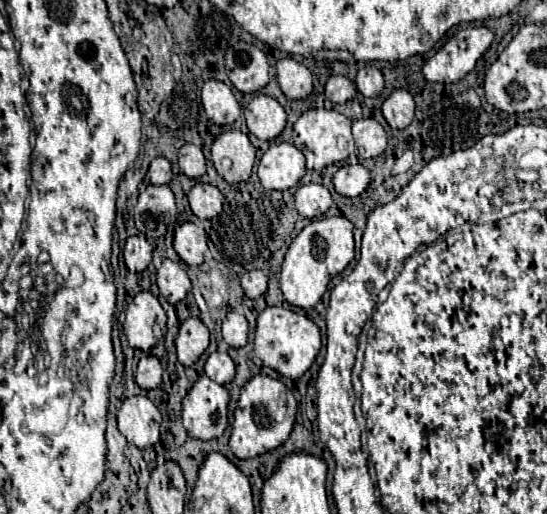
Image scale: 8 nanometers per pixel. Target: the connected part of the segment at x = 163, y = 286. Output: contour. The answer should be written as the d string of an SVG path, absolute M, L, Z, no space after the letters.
M163 260L161 268L157 270L157 286L159 286L161 296L169 304L177 304L189 294L191 280L179 264L175 264L171 260Z

